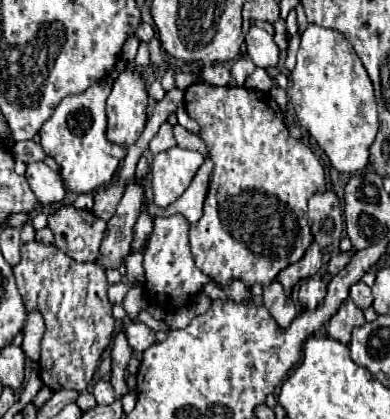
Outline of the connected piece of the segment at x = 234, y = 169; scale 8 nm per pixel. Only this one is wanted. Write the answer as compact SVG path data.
M194 82L184 92L184 106L188 116L200 124L200 138L208 146L214 162L204 214L190 230L192 258L206 276L222 286L230 280L240 280L248 288L252 284L268 286L280 270L298 262L312 244L306 204L312 194L326 190L324 168L306 144L288 134L284 116L268 92L250 92L244 86L210 86Z

